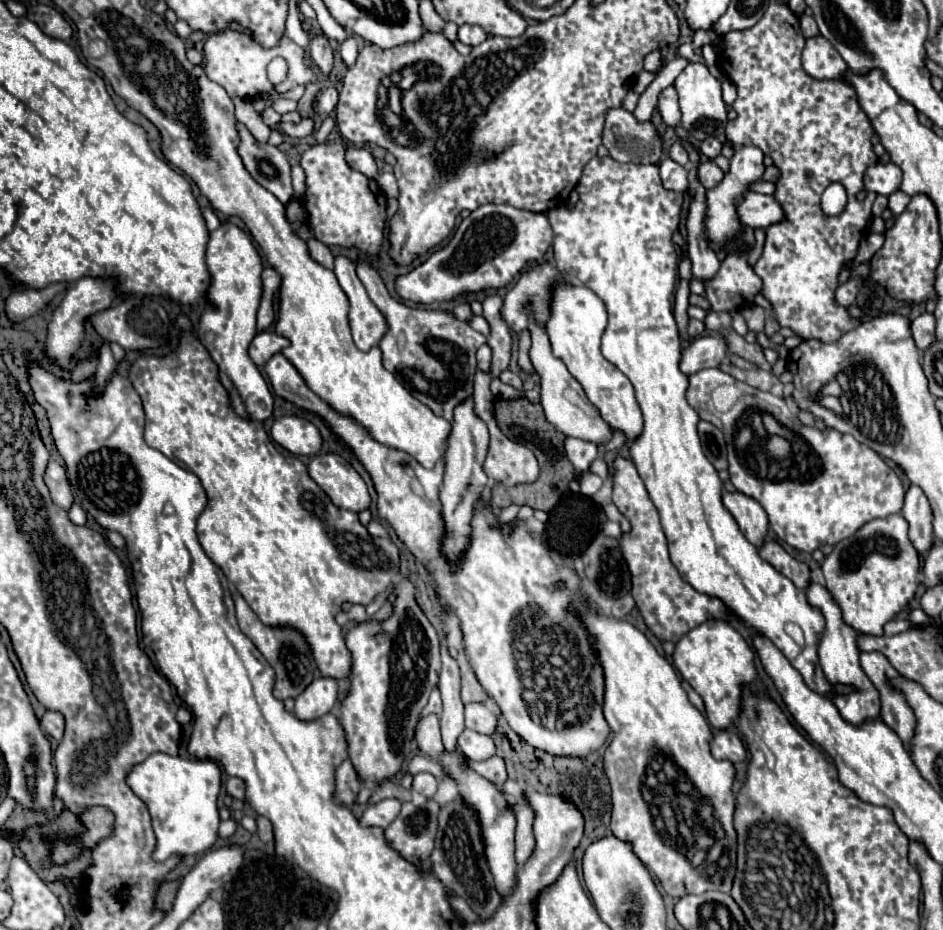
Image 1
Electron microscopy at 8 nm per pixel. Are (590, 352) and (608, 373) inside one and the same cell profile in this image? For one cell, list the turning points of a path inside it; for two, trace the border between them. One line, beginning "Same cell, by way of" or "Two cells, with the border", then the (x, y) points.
Same cell, by way of (594, 369)

